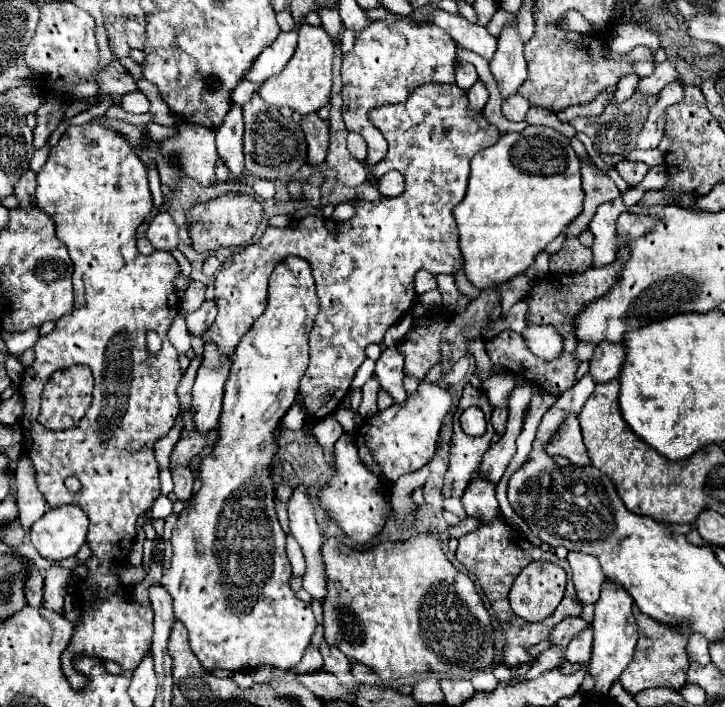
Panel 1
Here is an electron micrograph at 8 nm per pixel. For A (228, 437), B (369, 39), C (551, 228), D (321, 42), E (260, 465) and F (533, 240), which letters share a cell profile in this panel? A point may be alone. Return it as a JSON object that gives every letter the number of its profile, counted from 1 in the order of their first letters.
{"A":1,"B":2,"C":3,"D":4,"E":1,"F":3}

